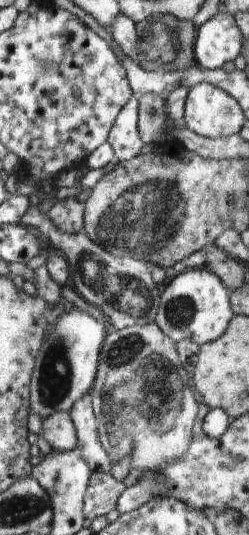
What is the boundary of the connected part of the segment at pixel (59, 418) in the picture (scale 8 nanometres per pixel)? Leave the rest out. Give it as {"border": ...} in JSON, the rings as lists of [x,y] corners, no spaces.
{"border":[[[58,412],[43,421],[43,438],[53,451],[71,452],[78,446],[76,430],[70,412]]]}

